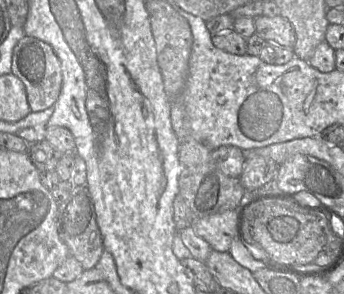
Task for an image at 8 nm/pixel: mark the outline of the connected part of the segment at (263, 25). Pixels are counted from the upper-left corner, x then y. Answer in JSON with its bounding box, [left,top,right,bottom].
[253,16,295,51]

